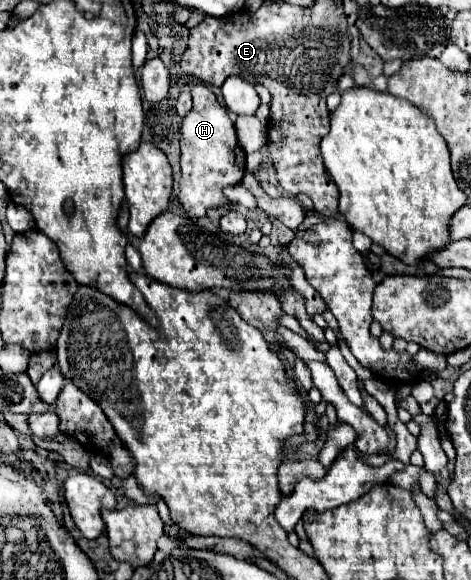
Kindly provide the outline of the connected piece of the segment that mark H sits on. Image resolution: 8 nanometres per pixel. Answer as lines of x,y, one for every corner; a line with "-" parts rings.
193,86
193,108
181,124
181,192
179,202
189,216
201,218
209,208
225,206
225,186
239,184
245,174
245,152
237,144
237,134
227,108
217,100
211,86

